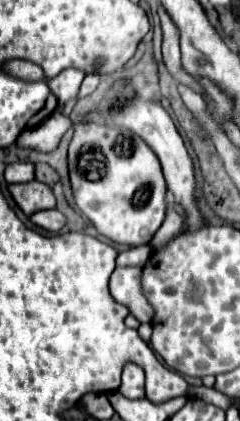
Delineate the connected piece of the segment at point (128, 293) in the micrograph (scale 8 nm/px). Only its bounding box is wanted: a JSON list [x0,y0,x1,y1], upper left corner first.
[109,268,153,322]

